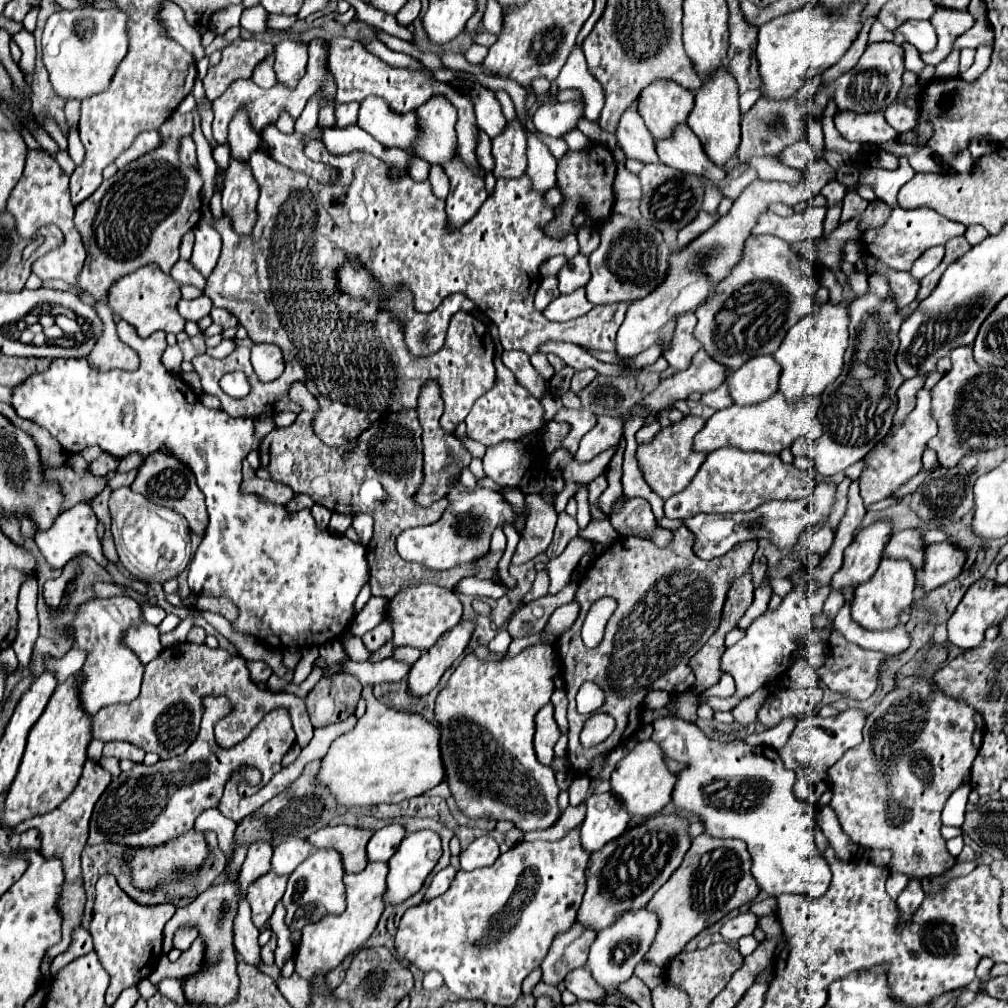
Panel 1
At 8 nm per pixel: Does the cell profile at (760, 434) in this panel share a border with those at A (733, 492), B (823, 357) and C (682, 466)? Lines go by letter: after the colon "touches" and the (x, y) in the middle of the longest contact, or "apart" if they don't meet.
A: touches (743, 450)
B: touches (799, 399)
C: touches (693, 439)

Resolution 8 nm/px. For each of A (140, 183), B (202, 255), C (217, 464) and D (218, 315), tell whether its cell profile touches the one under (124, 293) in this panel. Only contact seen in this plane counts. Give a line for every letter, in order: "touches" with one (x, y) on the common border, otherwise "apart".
A: touches (132, 272)
B: apart
C: touches (137, 331)
D: apart

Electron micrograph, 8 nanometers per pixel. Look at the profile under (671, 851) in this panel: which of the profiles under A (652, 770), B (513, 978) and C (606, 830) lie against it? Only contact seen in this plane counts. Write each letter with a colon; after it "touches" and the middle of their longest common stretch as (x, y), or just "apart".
A: touches (651, 816)
B: touches (585, 886)
C: touches (609, 841)

